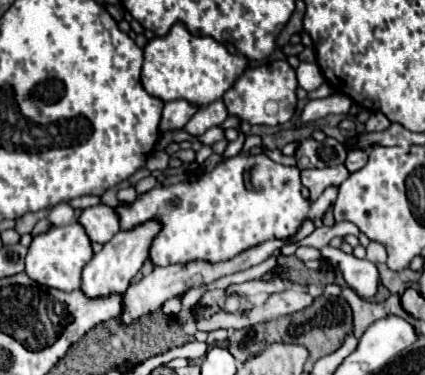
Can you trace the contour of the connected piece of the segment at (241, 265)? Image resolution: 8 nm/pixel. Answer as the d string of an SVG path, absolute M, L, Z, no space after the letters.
M270 241L270 243L262 243L262 247L252 247L250 251L242 251L242 255L236 255L234 259L230 259L230 263L214 263L214 267L210 267L210 263L186 263L186 265L170 265L170 267L156 267L150 275L142 277L138 283L132 283L124 295L122 295L122 313L118 315L120 317L120 323L122 325L130 325L132 321L140 319L142 315L150 315L154 313L156 309L162 307L162 303L166 299L172 299L172 297L180 297L184 291L192 289L192 287L200 287L204 283L212 283L224 275L232 275L232 273L238 273L238 271L244 271L248 267L254 267L262 261L266 261L274 251L278 251L286 241Z

